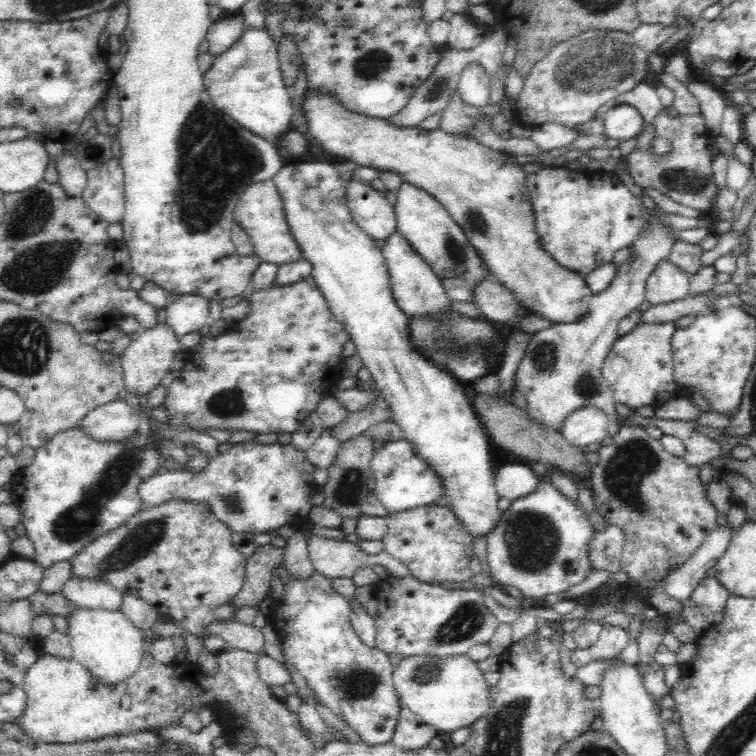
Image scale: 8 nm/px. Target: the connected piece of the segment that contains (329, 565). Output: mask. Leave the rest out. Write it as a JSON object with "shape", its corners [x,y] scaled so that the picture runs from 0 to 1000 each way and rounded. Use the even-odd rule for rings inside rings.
{"shape":[[[411,710],[406,714],[409,739],[415,751],[431,765],[463,765],[474,751],[504,749],[512,763],[534,765],[540,750],[511,729],[484,733],[460,714]]]}

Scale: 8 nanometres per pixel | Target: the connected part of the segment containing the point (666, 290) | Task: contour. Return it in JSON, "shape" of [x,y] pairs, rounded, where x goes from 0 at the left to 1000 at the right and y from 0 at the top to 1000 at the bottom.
{"shape":[[[877,341],[854,368],[853,397],[865,405],[881,402],[913,388],[914,364]]]}

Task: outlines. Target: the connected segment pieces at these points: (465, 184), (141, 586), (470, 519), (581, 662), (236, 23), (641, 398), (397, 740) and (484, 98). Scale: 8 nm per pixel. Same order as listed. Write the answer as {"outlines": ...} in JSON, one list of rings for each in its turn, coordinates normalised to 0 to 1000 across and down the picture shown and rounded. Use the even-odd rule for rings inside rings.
{"outlines":[[[[405,118],[397,134],[397,148],[405,160],[405,180],[411,188],[421,188],[426,198],[439,208],[468,214],[472,220],[488,220],[504,228],[528,230],[538,241],[574,261],[614,303],[619,317],[627,324],[648,362],[671,378],[685,396],[690,407],[701,409],[731,429],[762,426],[778,413],[784,389],[772,364],[754,360],[728,341],[712,323],[706,302],[706,287],[696,253],[696,229],[680,206],[657,200],[627,183],[603,183],[583,172],[563,173],[556,168],[524,167],[509,156],[485,155],[463,147],[439,123]]],[[[225,661],[225,664],[217,664],[209,669],[196,672],[196,675],[188,672],[183,680],[171,685],[163,696],[148,701],[146,705],[135,706],[135,710],[127,712],[118,722],[106,728],[101,735],[91,741],[94,765],[99,762],[99,765],[130,766],[143,770],[163,787],[171,786],[172,788],[187,791],[196,799],[206,802],[213,812],[225,813],[230,821],[238,824],[243,832],[249,832],[249,836],[257,837],[259,841],[267,841],[271,837],[271,831],[286,819],[283,810],[286,810],[288,802],[304,798],[317,786],[320,772],[323,772],[325,765],[325,743],[327,741],[310,725],[304,700],[299,697],[299,693],[294,693],[288,687],[283,685],[272,667],[269,664],[241,664],[239,661]]],[[[415,213],[396,217],[373,218],[358,239],[365,246],[368,261],[373,263],[372,276],[377,292],[388,312],[389,320],[397,329],[398,341],[411,349],[410,364],[426,392],[433,399],[439,415],[451,426],[462,442],[464,455],[481,484],[491,492],[497,515],[505,519],[507,526],[520,544],[521,558],[534,571],[540,582],[552,595],[553,602],[563,608],[586,634],[590,653],[597,661],[598,676],[606,681],[606,689],[628,712],[644,709],[653,701],[664,677],[657,671],[661,659],[655,647],[655,632],[648,618],[648,587],[644,569],[638,563],[624,534],[619,532],[614,507],[601,500],[594,491],[585,489],[574,479],[569,479],[541,451],[538,433],[540,418],[522,398],[515,360],[505,332],[495,321],[487,308],[476,302],[462,282],[458,270],[458,249],[462,239],[454,238],[442,216]]],[[[802,825],[796,829],[791,847],[782,856],[755,861],[757,878],[767,884],[784,873],[799,872],[806,876],[824,862],[831,849],[828,833]]],[[[320,17],[300,19],[292,26],[278,33],[272,53],[278,60],[278,71],[284,77],[310,62],[325,40]]],[[[851,425],[831,442],[815,448],[795,489],[815,533],[823,533],[836,542],[853,538],[868,541],[898,525],[899,509],[890,501],[888,459],[894,435],[890,426]]],[[[529,931],[524,963],[517,976],[519,983],[533,991],[553,993],[560,987],[567,985],[569,972],[567,959],[542,938]]],[[[618,89],[611,95],[604,114],[604,122],[610,134],[616,140],[640,143],[649,138],[649,108],[648,102],[635,89]]]]}

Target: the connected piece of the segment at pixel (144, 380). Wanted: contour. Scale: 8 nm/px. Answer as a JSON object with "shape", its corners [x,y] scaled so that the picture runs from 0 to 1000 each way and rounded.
{"shape":[[[206,427],[204,431],[188,434],[181,447],[172,450],[160,474],[168,516],[185,524],[196,522],[204,512],[212,509],[217,495],[228,487],[233,468],[239,464],[242,463],[235,452],[235,443],[230,442],[222,427]]]}

